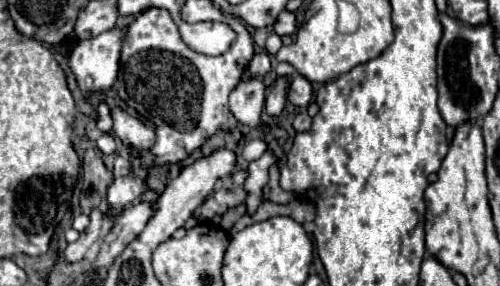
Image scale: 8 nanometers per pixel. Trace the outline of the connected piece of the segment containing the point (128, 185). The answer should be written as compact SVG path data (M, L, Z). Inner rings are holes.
M134 174L114 178L114 182L108 186L108 204L114 208L110 214L116 216L124 206L132 204L132 200L136 200L144 190L146 184Z

